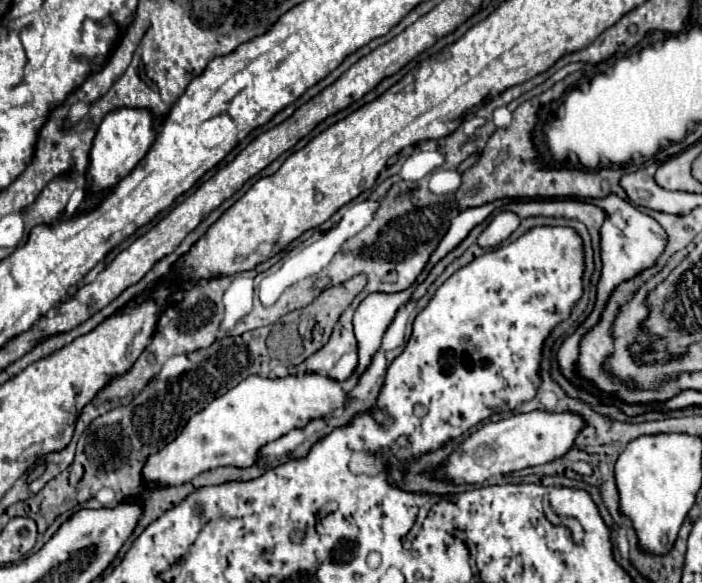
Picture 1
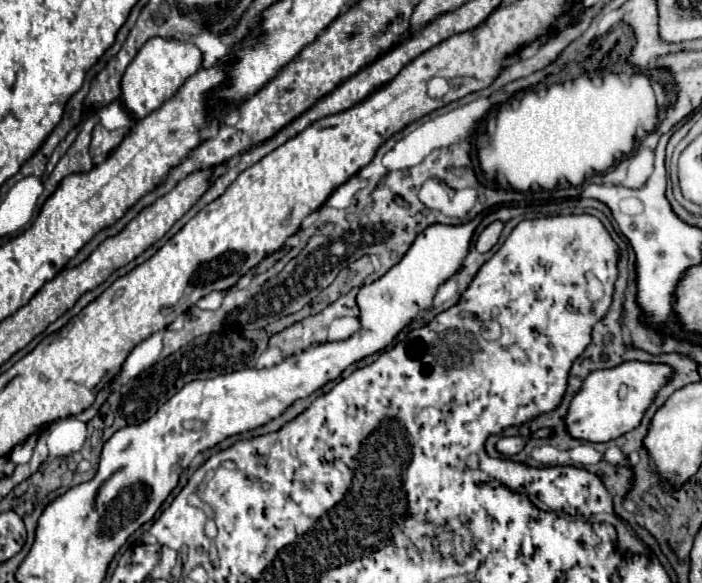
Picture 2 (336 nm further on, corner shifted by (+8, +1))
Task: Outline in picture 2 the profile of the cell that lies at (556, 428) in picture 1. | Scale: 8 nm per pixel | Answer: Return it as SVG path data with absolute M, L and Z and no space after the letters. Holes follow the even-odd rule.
M626 360L614 368L592 372L582 390L574 396L568 408L566 426L570 436L588 442L610 442L634 428L638 428L644 412L654 402L658 390L670 382L674 370L668 364L648 364L640 360ZM620 386L628 388L628 394L620 398Z

